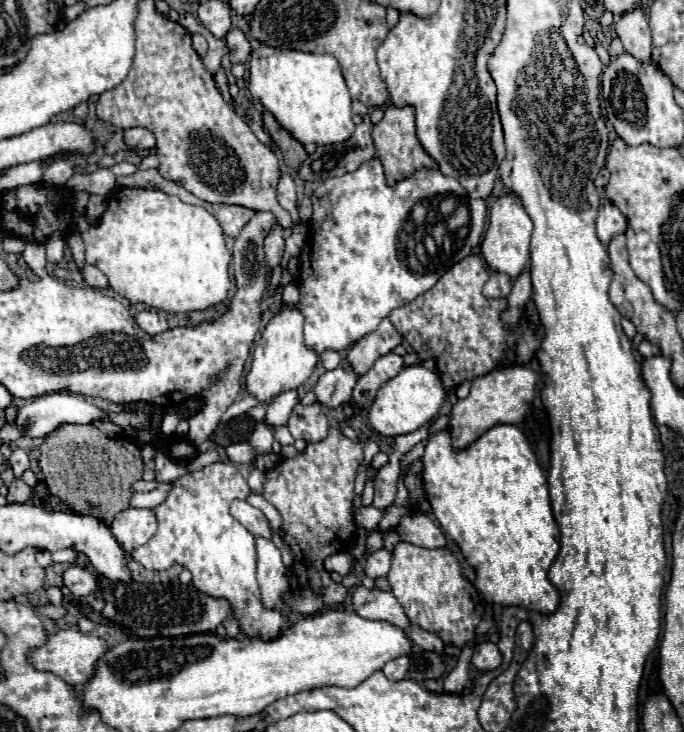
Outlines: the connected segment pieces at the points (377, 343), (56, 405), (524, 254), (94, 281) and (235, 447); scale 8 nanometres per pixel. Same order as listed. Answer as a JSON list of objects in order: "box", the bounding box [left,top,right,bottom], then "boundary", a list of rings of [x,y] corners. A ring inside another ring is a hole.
[{"box":[346,318,402,374],"boundary":[[[384,318],[374,332],[362,336],[358,342],[354,342],[350,346],[346,358],[352,364],[356,374],[366,374],[370,370],[370,366],[380,356],[392,352],[400,344],[400,340],[402,340],[402,336],[394,330],[390,320]]]},{"box":[14,392,106,438],"boundary":[[[56,392],[30,400],[18,408],[14,424],[22,428],[22,436],[44,438],[60,424],[90,424],[104,418],[106,412],[92,406],[84,396]]]},{"box":[482,194,532,278],"boundary":[[[516,194],[500,196],[496,202],[492,202],[492,208],[490,208],[490,224],[482,240],[484,260],[492,270],[504,272],[516,278],[528,266],[530,234],[532,234],[532,220],[526,214],[524,206],[520,204],[520,198]]]},{"box":[80,264,108,290],"boundary":[[[84,264],[84,268],[80,270],[80,274],[82,274],[82,278],[84,278],[84,282],[86,282],[88,286],[92,286],[92,288],[100,288],[100,290],[106,290],[106,288],[108,288],[108,280],[106,280],[106,276],[104,276],[96,266],[92,266],[92,264]]]},{"box":[228,442,256,464],"boundary":[[[238,442],[228,446],[228,460],[234,464],[248,464],[256,456],[256,450],[248,442]]]}]

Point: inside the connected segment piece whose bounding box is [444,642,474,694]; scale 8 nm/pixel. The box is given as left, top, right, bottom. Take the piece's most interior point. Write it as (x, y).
(454, 683)

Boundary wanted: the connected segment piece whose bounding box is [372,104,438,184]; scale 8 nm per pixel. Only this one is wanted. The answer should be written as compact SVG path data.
M390 104L384 112L384 118L374 124L372 130L372 138L378 150L378 158L384 164L384 172L386 172L386 180L388 184L394 184L402 178L412 176L418 168L428 166L428 168L436 168L436 160L422 148L418 136L416 136L416 124L414 124L414 108L412 106L394 106Z

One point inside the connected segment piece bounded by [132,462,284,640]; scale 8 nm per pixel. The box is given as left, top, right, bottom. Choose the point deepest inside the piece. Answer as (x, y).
(195, 529)

